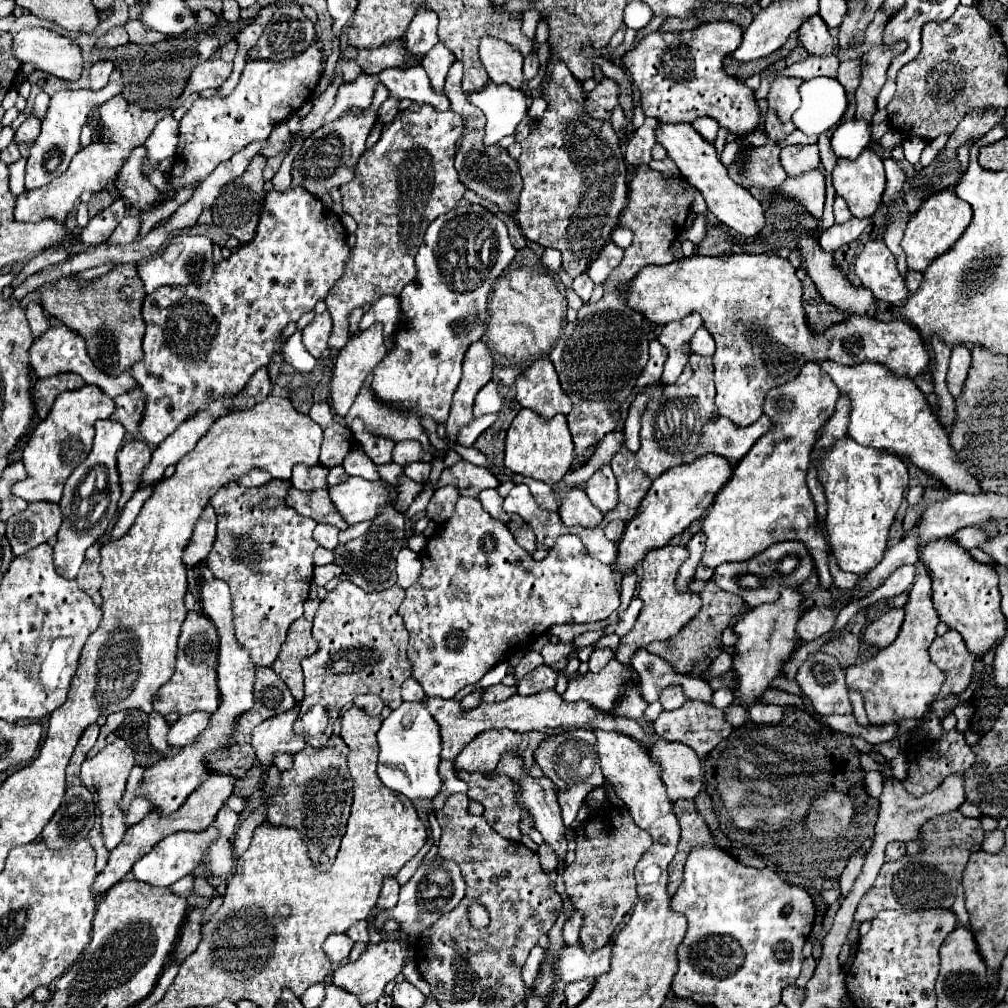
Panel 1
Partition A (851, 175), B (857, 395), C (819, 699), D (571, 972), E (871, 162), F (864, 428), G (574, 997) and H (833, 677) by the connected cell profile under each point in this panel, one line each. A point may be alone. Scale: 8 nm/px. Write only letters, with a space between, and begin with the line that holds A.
A E
B F
C H
D
G

